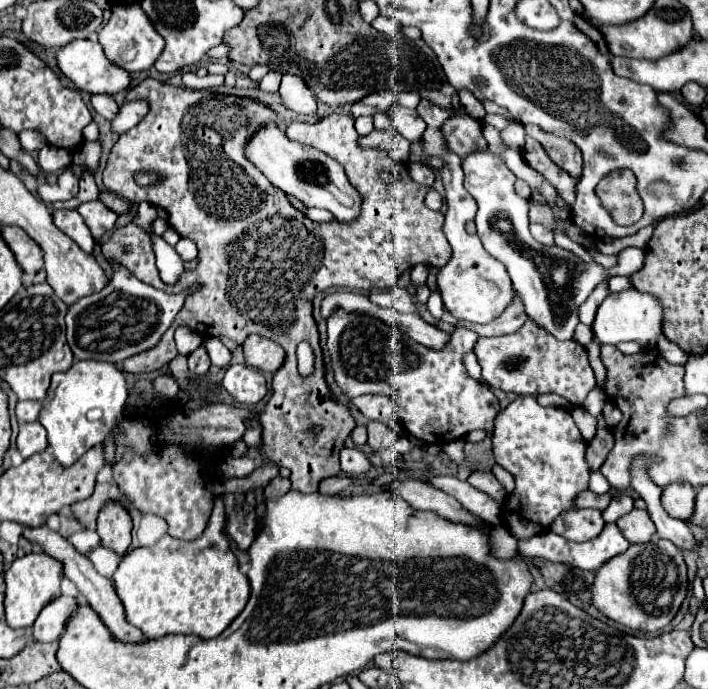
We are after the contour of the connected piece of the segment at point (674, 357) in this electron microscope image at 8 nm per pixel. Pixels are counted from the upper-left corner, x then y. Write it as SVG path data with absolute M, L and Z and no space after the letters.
M665 336L659 338L657 348L659 348L661 356L663 356L669 364L685 364L685 360L687 360L687 354L685 354L676 344L669 342Z

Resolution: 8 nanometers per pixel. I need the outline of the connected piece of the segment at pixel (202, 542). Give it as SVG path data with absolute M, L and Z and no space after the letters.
M223 494L217 497L209 524L197 540L185 542L163 536L149 548L135 548L125 554L113 574L127 622L137 626L147 638L155 640L169 634L215 638L243 612L249 600L249 580L239 572L229 540L223 536L226 524Z

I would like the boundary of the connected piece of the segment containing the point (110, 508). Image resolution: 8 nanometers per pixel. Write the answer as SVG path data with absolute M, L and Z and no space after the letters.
M105 504L97 518L97 534L103 546L113 548L117 554L125 554L131 544L131 516L121 504Z

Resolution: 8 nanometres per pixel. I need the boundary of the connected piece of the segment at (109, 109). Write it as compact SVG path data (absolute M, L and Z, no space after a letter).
M93 94L91 96L91 106L95 108L97 114L101 114L107 120L113 120L115 114L119 112L119 106L113 100L113 96L107 96L107 94Z

